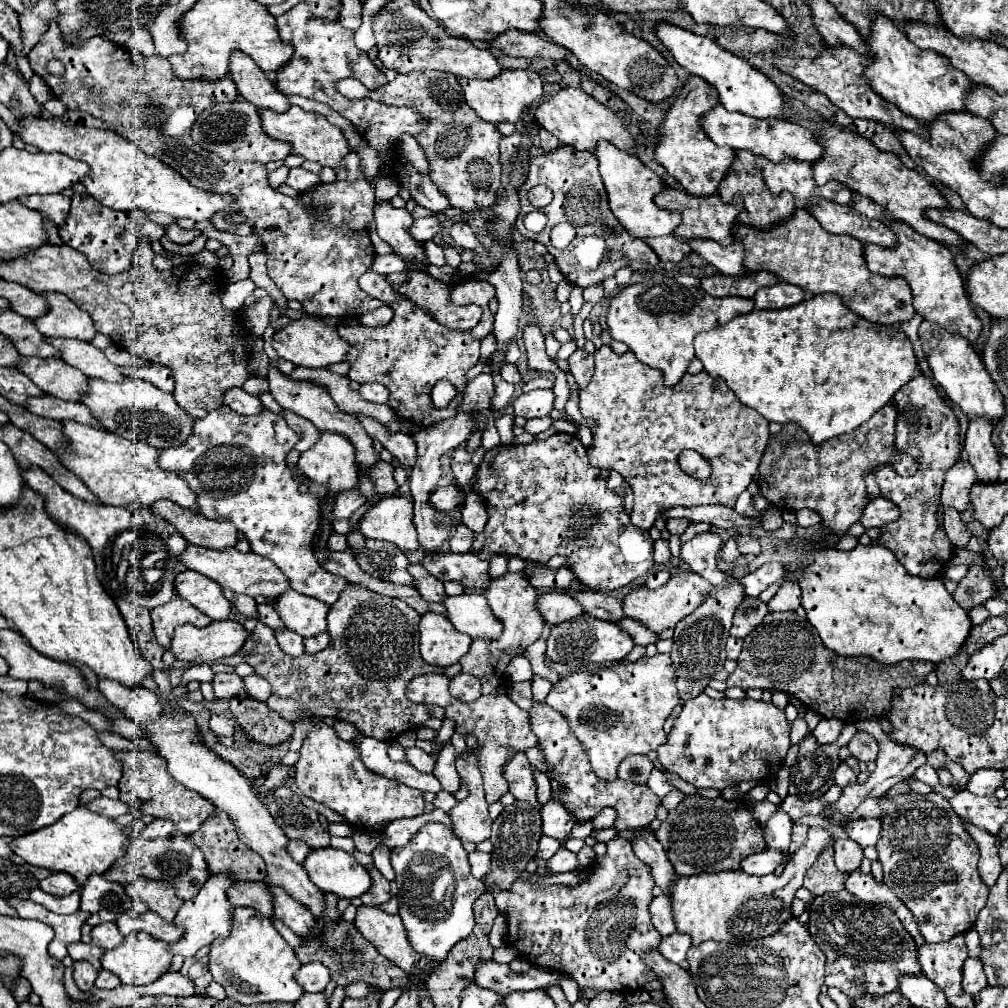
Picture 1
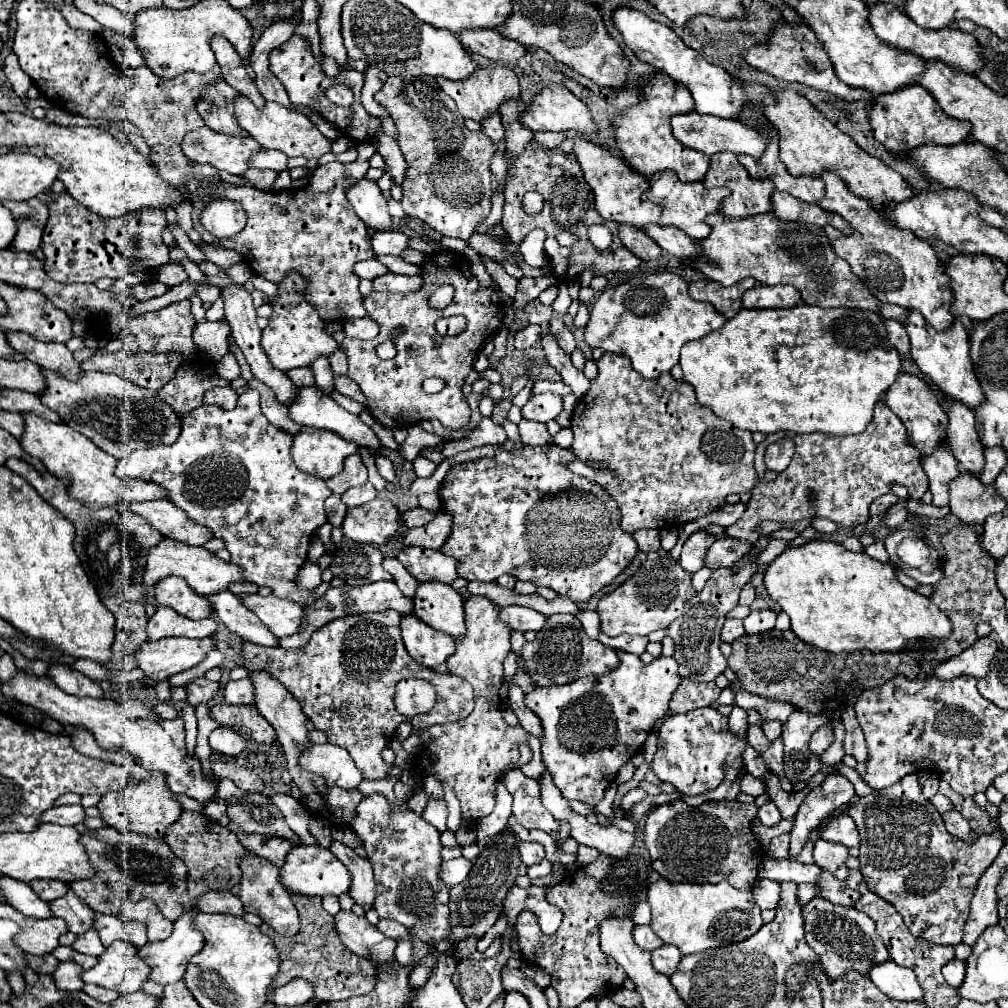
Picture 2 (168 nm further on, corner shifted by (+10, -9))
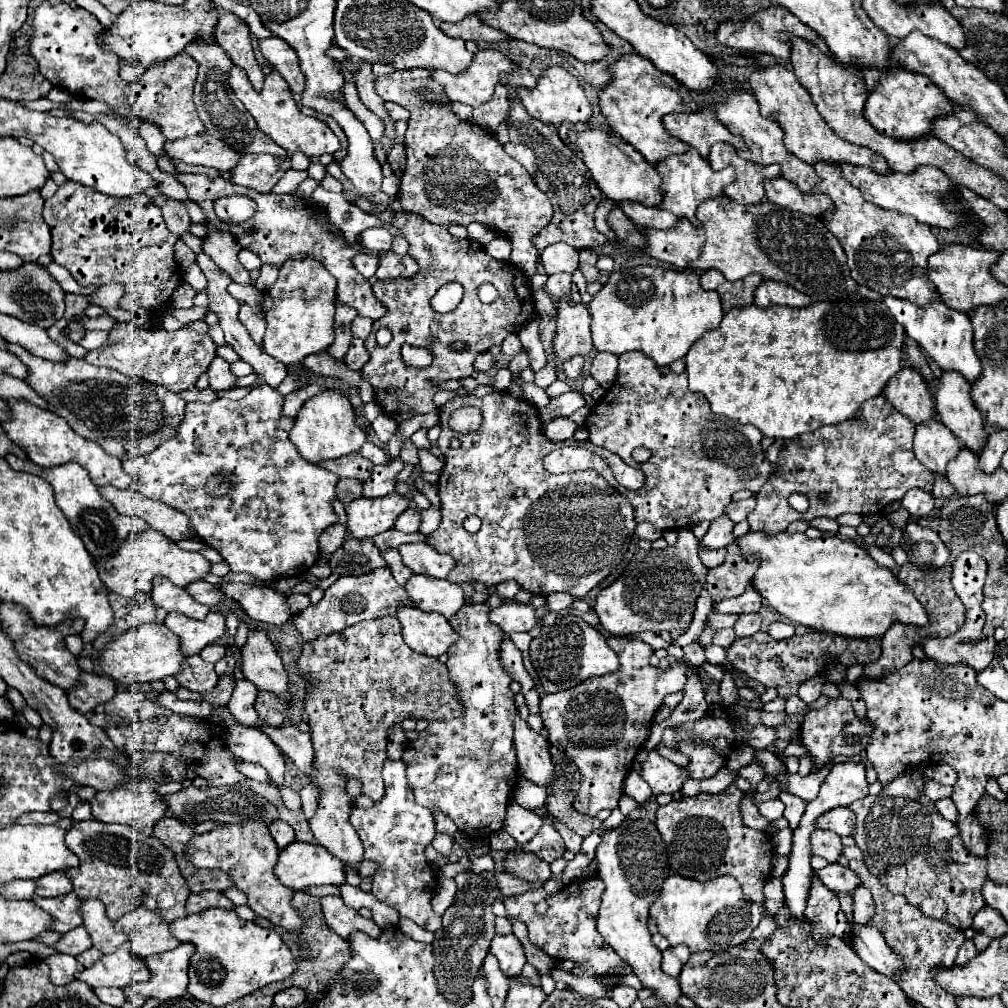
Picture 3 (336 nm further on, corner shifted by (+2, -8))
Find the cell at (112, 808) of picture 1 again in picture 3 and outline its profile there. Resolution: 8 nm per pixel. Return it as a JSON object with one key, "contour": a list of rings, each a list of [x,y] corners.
{"contour":[[[30,812],[18,818],[18,824],[56,824],[60,822],[62,816],[58,812]]]}

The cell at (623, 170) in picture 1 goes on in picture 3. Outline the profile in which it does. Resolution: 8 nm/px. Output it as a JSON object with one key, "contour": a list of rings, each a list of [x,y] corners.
{"contour":[[[584,130],[584,132],[570,132],[570,142],[584,154],[584,164],[592,172],[594,182],[616,206],[622,202],[640,202],[644,206],[660,206],[662,190],[660,190],[660,176],[654,166],[650,166],[640,152],[634,150],[628,142],[614,132],[602,130]]]}

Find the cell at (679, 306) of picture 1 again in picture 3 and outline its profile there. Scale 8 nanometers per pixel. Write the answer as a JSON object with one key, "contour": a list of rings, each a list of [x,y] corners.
{"contour":[[[616,264],[608,282],[588,304],[588,310],[592,314],[592,340],[598,352],[604,350],[620,356],[630,350],[640,350],[646,356],[650,356],[656,362],[656,366],[670,366],[672,362],[684,358],[690,346],[706,332],[716,330],[716,326],[724,316],[720,306],[720,296],[716,292],[702,290],[698,274],[688,270],[672,270],[672,268],[642,266],[642,264],[638,266]]]}

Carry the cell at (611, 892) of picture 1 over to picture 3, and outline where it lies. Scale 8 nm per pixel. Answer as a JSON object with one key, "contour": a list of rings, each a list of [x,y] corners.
{"contour":[[[590,876],[566,884],[556,894],[548,894],[544,888],[536,888],[520,896],[508,896],[504,898],[504,906],[512,918],[518,918],[526,924],[530,942],[534,946],[538,946],[554,960],[576,962],[578,976],[626,976],[632,972],[632,968],[604,942],[604,938],[596,930],[600,894],[602,880],[598,876]]]}

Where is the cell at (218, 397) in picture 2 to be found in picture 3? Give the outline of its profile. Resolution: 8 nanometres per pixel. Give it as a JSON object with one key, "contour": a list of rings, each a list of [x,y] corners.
{"contour":[[[222,358],[212,360],[212,364],[208,366],[208,376],[210,376],[210,388],[214,392],[226,392],[236,388],[236,376],[230,372],[230,364]]]}

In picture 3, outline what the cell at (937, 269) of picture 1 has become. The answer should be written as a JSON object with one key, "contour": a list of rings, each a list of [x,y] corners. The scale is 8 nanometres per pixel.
{"contour":[[[818,162],[814,164],[814,168],[820,178],[820,184],[816,184],[812,192],[828,194],[832,198],[834,212],[826,212],[822,216],[822,222],[842,244],[848,256],[850,276],[858,284],[868,286],[870,290],[880,292],[882,296],[904,298],[914,304],[942,302],[938,300],[934,284],[930,282],[930,278],[926,278],[928,256],[940,250],[938,240],[932,234],[932,228],[926,224],[918,224],[910,216],[882,210],[880,206],[866,202],[860,190],[846,182],[846,178],[842,178],[840,166]]]}

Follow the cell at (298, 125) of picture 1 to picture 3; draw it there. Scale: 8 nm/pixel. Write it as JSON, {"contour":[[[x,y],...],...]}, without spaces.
{"contour":[[[234,66],[230,70],[230,88],[234,90],[236,98],[246,106],[246,110],[254,116],[254,120],[258,124],[258,130],[262,130],[266,136],[270,136],[274,142],[278,142],[278,146],[282,146],[286,152],[290,152],[290,154],[302,152],[308,158],[318,158],[322,154],[332,154],[332,152],[340,150],[338,138],[334,136],[334,132],[322,120],[302,114],[302,110],[294,102],[290,86],[286,84],[286,80],[276,70],[272,70],[264,78],[262,92],[254,92],[246,74],[238,66]]]}

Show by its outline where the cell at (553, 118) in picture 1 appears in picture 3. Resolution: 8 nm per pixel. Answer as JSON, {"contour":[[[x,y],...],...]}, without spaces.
{"contour":[[[552,66],[552,68],[544,70],[544,74],[540,76],[534,90],[518,88],[518,98],[532,118],[536,118],[540,122],[550,122],[554,126],[560,126],[564,122],[572,122],[572,124],[584,122],[586,124],[592,118],[592,106],[584,94],[582,86],[578,84],[578,80],[572,74],[568,74],[560,66]]]}

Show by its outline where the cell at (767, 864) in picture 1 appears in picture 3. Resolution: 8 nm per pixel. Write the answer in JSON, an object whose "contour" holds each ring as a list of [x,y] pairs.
{"contour":[[[828,864],[826,868],[816,870],[816,874],[822,880],[822,884],[834,892],[852,892],[852,888],[860,884],[858,876],[842,864]]]}

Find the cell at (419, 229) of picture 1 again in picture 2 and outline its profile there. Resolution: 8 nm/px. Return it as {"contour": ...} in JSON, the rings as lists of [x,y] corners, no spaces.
{"contour":[[[376,231],[370,243],[376,255],[398,255],[408,247],[408,237],[398,231]]]}

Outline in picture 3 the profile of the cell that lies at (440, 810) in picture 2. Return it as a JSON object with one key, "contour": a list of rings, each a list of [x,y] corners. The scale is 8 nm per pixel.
{"contour":[[[438,832],[436,838],[434,838],[434,842],[432,842],[432,846],[438,852],[442,852],[442,854],[450,854],[450,850],[452,850],[452,838],[446,832]]]}

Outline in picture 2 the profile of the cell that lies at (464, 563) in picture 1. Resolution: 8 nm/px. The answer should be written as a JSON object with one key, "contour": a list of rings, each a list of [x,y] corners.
{"contour":[[[406,547],[406,549],[398,551],[396,557],[416,581],[452,583],[458,577],[456,561],[450,559],[448,555],[442,555],[436,549]]]}

